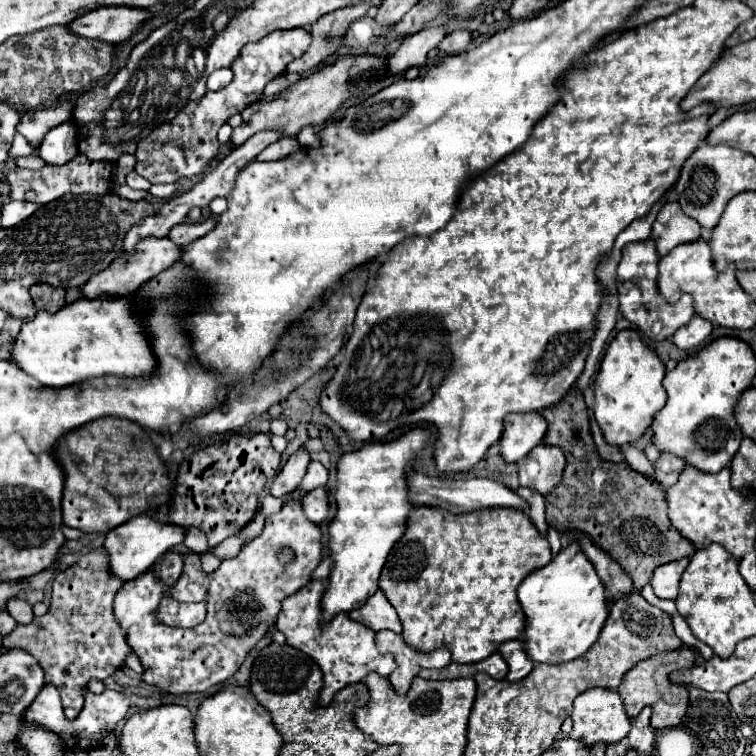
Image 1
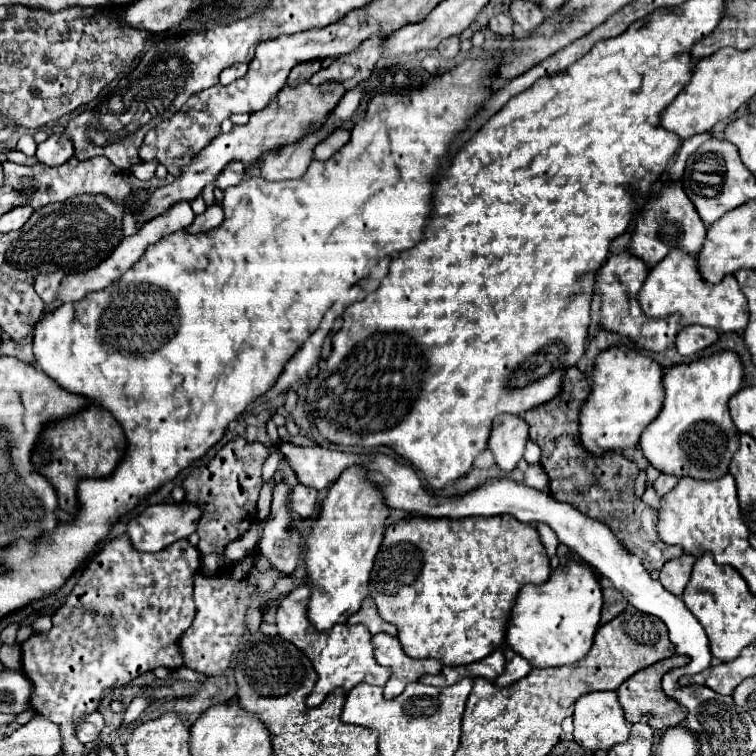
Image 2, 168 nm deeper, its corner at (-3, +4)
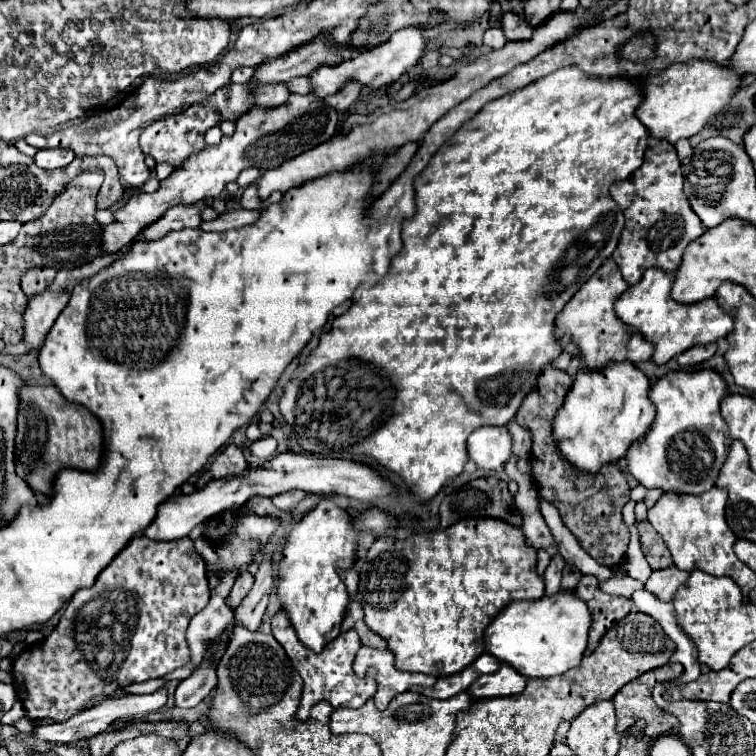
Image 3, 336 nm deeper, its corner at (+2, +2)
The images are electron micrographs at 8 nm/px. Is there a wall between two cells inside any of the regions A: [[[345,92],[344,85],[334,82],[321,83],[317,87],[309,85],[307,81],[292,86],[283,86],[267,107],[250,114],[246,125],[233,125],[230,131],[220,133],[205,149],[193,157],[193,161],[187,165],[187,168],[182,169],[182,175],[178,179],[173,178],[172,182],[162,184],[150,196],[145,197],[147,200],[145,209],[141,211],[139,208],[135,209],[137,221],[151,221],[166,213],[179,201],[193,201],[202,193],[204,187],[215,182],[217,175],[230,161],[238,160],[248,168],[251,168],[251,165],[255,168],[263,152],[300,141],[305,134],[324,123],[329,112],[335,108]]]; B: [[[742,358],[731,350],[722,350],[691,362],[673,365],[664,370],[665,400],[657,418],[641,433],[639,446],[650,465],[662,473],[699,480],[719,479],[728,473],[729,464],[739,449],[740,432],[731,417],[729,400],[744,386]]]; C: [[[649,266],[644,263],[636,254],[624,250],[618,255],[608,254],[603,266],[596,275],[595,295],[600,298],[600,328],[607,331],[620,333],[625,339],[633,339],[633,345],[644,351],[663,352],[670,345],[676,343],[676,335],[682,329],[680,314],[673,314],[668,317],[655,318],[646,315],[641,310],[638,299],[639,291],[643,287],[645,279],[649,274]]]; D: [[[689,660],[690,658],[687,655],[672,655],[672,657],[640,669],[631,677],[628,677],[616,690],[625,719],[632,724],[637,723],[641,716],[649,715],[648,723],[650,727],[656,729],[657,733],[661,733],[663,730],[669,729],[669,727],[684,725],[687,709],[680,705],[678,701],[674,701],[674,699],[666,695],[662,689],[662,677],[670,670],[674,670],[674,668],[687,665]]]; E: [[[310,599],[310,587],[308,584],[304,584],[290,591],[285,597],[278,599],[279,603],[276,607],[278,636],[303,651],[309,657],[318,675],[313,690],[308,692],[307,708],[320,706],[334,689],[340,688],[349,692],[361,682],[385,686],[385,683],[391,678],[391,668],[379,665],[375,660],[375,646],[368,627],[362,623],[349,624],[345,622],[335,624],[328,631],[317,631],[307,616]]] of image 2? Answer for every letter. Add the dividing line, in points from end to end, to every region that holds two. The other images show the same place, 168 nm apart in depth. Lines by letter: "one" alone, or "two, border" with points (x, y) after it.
A: one
B: one
C: one
D: one
E: one

